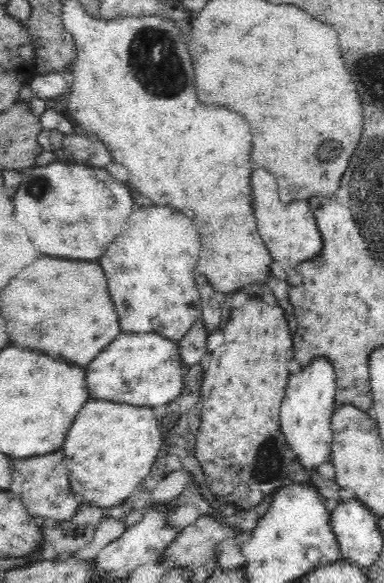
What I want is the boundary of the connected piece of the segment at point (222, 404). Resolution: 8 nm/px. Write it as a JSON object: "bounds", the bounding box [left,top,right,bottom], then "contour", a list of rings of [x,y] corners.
{"bounds":[195,296,292,509],"contour":[[[244,296],[230,311],[224,327],[224,343],[212,351],[210,365],[204,373],[202,383],[202,425],[197,432],[195,457],[201,463],[206,484],[219,501],[237,509],[260,508],[268,494],[274,493],[286,483],[288,465],[286,459],[286,437],[280,431],[280,403],[288,381],[286,351],[292,347],[292,333],[278,299],[264,299],[260,296]]]}

